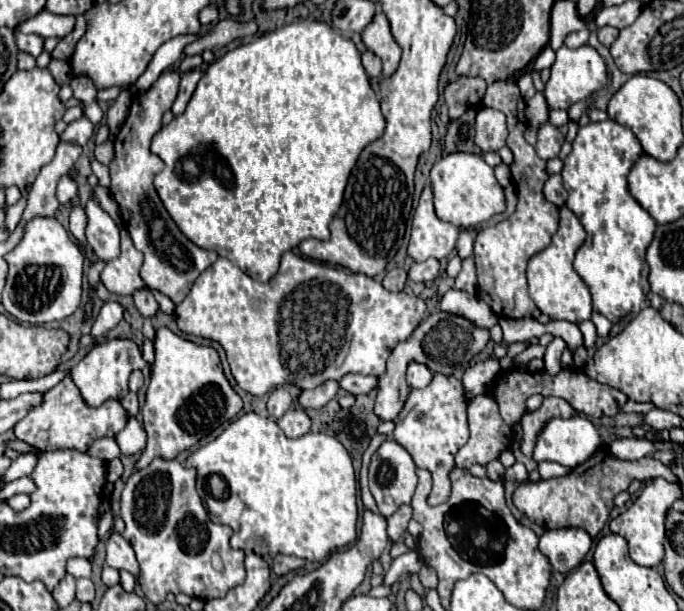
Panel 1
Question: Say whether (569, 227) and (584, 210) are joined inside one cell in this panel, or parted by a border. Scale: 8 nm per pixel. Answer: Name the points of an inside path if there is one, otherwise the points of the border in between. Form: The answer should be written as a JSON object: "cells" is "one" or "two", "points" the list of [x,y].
{"cells":"two","points":[[566,206],[583,224],[586,231],[585,242],[579,247],[575,255],[573,267],[579,274],[579,277],[589,286],[592,304]]}

